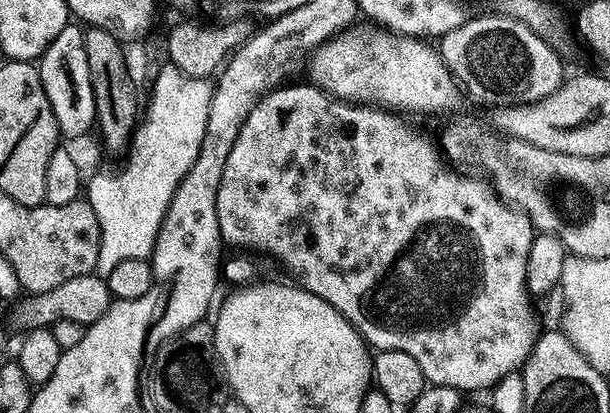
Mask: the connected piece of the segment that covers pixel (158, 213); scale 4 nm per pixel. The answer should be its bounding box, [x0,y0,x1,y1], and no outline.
[85,65,213,272]

